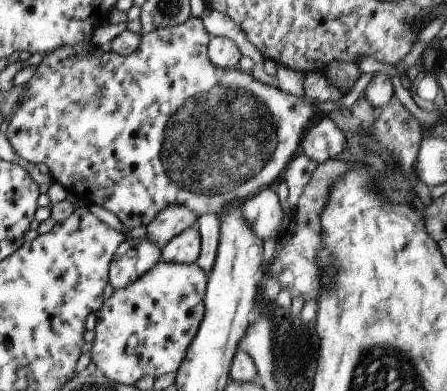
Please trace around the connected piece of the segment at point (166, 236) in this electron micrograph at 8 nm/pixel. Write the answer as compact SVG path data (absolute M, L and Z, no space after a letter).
M169 204L147 225L146 237L162 250L174 237L197 224L198 217L183 204Z

